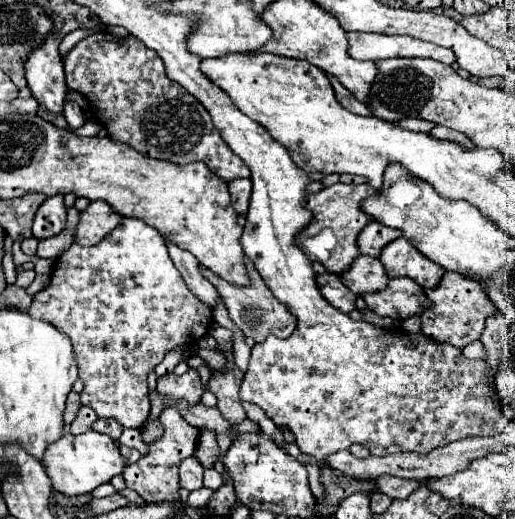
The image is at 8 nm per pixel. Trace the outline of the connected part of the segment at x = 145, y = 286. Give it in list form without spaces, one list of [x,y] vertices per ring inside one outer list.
[[[123,218],[111,234],[91,248],[71,244],[71,248],[57,258],[51,284],[33,296],[29,312],[31,318],[51,322],[69,336],[79,366],[79,378],[85,382],[81,402],[93,408],[99,418],[115,418],[123,428],[141,428],[149,418],[147,374],[169,350],[197,344],[207,332],[207,320],[213,318],[211,310],[185,286],[169,258],[161,234],[137,218]]]

